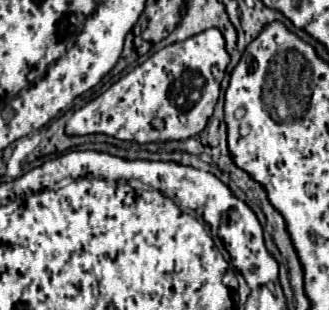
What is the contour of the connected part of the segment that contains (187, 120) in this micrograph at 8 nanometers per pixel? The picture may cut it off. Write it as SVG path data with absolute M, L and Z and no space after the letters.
M215 28L195 34L195 38L169 44L133 68L99 98L77 110L67 124L67 132L79 136L109 134L139 144L191 138L205 128L213 114L229 62L231 56L225 50L225 38Z

